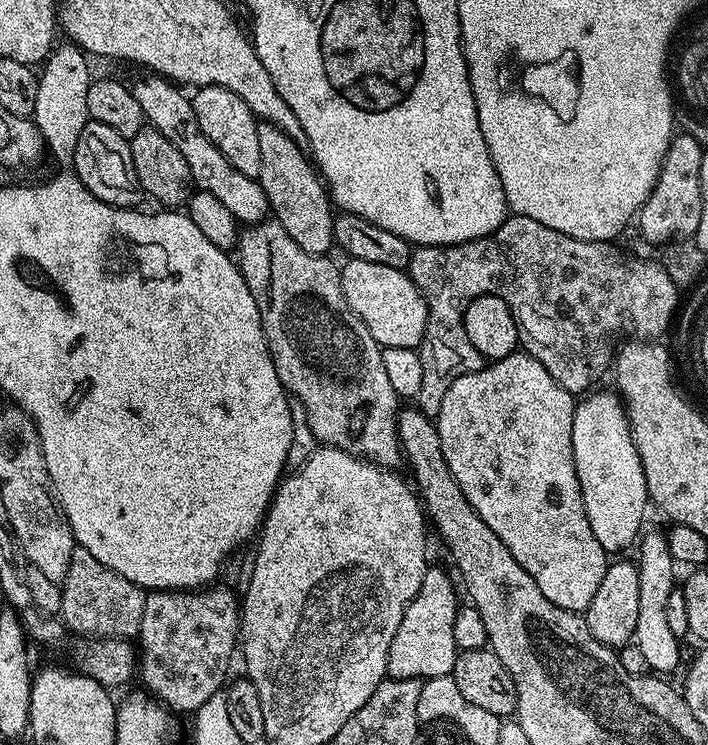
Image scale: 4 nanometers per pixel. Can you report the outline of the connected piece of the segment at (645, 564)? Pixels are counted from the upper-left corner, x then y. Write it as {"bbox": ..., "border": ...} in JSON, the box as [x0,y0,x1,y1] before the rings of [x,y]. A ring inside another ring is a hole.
{"bbox":[634,531,681,674],"border":[[[663,531],[647,532],[639,537],[640,560],[635,561],[638,570],[638,626],[634,643],[638,646],[638,650],[642,650],[653,673],[668,674],[664,672],[672,672],[680,664],[681,641],[666,623],[666,602],[677,587],[678,565],[670,554],[667,535]]]}

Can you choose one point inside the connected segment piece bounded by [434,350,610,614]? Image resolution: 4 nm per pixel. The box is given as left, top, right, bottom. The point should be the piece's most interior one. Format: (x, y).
(506, 429)

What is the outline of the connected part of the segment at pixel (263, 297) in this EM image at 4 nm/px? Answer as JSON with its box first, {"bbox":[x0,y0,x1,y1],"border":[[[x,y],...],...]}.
{"bbox":[238,218,402,470],"border":[[[265,218],[258,224],[247,225],[238,236],[238,253],[239,252],[238,267],[240,273],[244,275],[246,286],[250,286],[250,294],[254,294],[254,302],[258,306],[258,314],[262,318],[262,330],[266,334],[266,342],[268,343],[268,349],[272,355],[274,368],[278,370],[278,378],[282,382],[284,391],[288,393],[289,397],[291,397],[299,407],[300,404],[304,407],[304,416],[308,419],[306,428],[310,433],[311,439],[329,448],[340,448],[344,452],[363,454],[371,463],[385,470],[399,469],[399,464],[400,467],[402,464],[402,453],[400,451],[398,430],[396,429],[398,397],[394,386],[390,386],[390,377],[386,375],[386,366],[382,366],[382,349],[379,342],[373,338],[370,334],[370,330],[366,330],[364,323],[352,313],[350,306],[346,302],[346,298],[342,294],[340,268],[338,264],[335,264],[332,258],[328,256],[306,254],[306,250],[302,250],[302,246],[298,246],[298,242],[294,242],[294,238],[290,238],[290,234],[286,234],[286,230],[282,230],[282,226],[275,218]]]}

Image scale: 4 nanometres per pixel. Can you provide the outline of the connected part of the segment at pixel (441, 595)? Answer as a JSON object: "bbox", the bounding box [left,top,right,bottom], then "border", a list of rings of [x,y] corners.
{"bbox":[388,566,458,681],"border":[[[436,566],[428,567],[422,578],[422,586],[418,586],[418,594],[414,594],[406,606],[402,622],[398,622],[398,630],[390,642],[388,676],[391,679],[414,678],[426,681],[452,675],[458,655],[454,640],[457,607],[456,588],[452,585],[451,578]]]}

